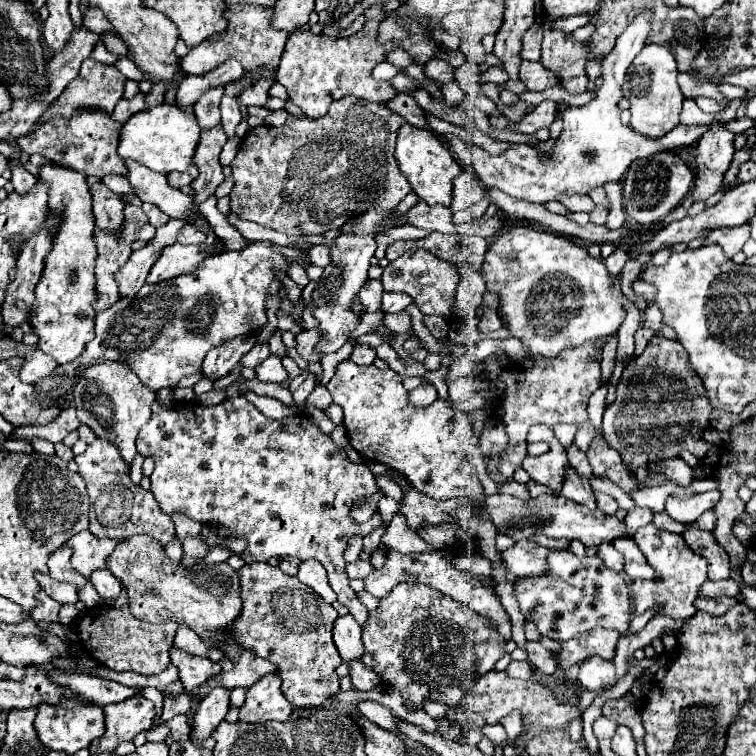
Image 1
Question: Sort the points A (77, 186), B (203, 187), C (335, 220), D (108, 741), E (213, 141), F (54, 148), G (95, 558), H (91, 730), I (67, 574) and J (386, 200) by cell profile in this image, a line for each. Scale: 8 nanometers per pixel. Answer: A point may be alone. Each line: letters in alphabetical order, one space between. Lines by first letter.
A
B E
C J
D
F
G
H
I

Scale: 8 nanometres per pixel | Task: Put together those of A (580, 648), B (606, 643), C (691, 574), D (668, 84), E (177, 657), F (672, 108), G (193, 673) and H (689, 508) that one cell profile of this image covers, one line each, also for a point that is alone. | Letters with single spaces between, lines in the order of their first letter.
A B
C
D F
E G
H

